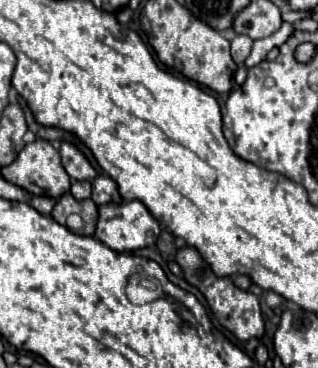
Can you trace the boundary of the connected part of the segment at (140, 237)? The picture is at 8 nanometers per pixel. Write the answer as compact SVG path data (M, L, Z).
M121 201L121 203L105 203L97 207L97 227L95 227L95 239L111 247L113 251L137 251L143 247L149 247L157 241L161 227L157 219L149 213L149 209L141 201Z

